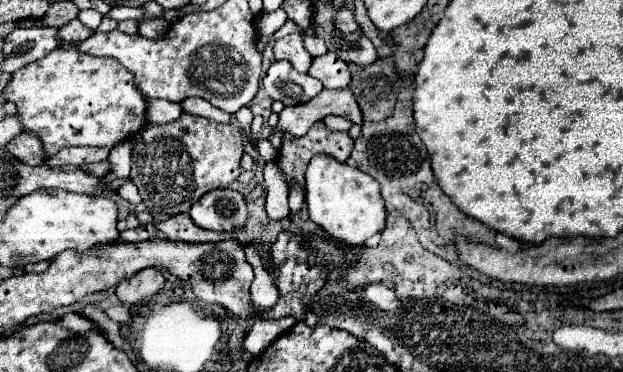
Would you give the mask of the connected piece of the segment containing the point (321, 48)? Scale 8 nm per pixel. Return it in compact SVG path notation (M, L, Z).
M303 37L303 45L305 45L305 49L313 57L319 57L319 55L325 55L327 53L327 47L325 47L325 43L323 43L321 37Z

